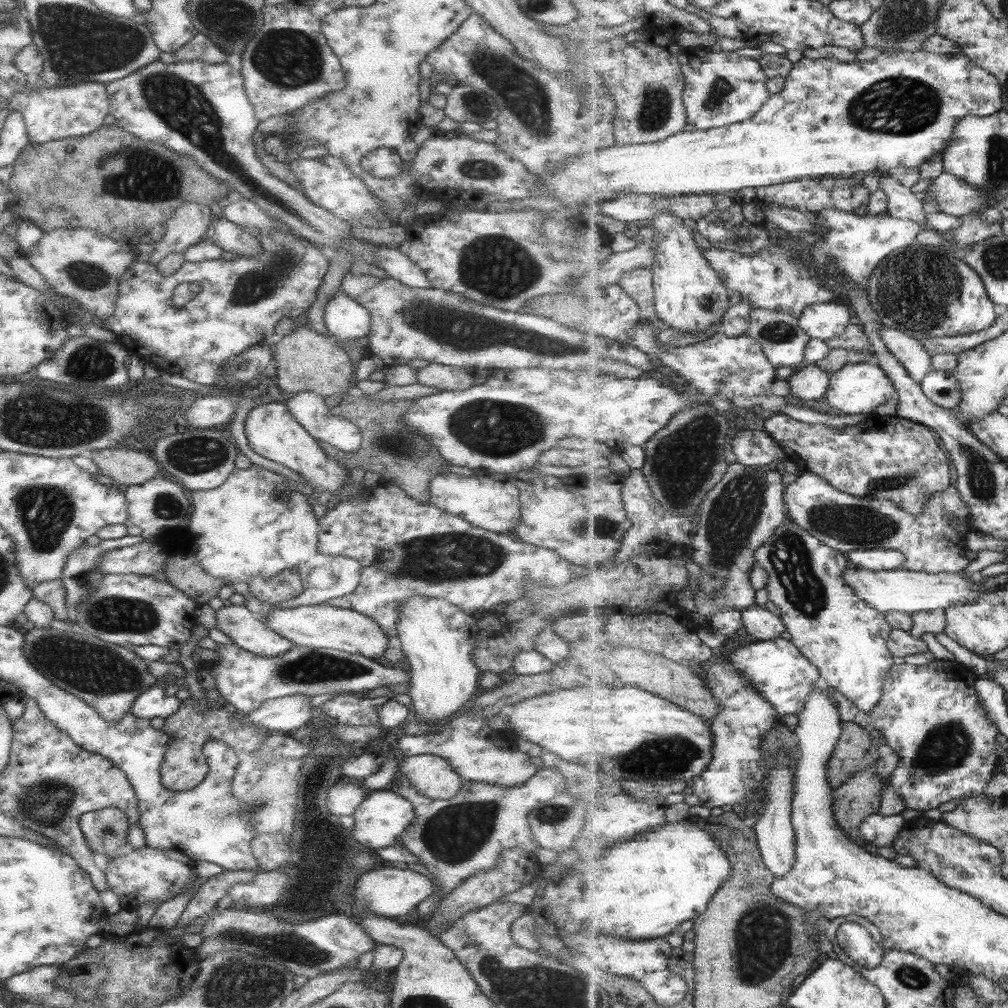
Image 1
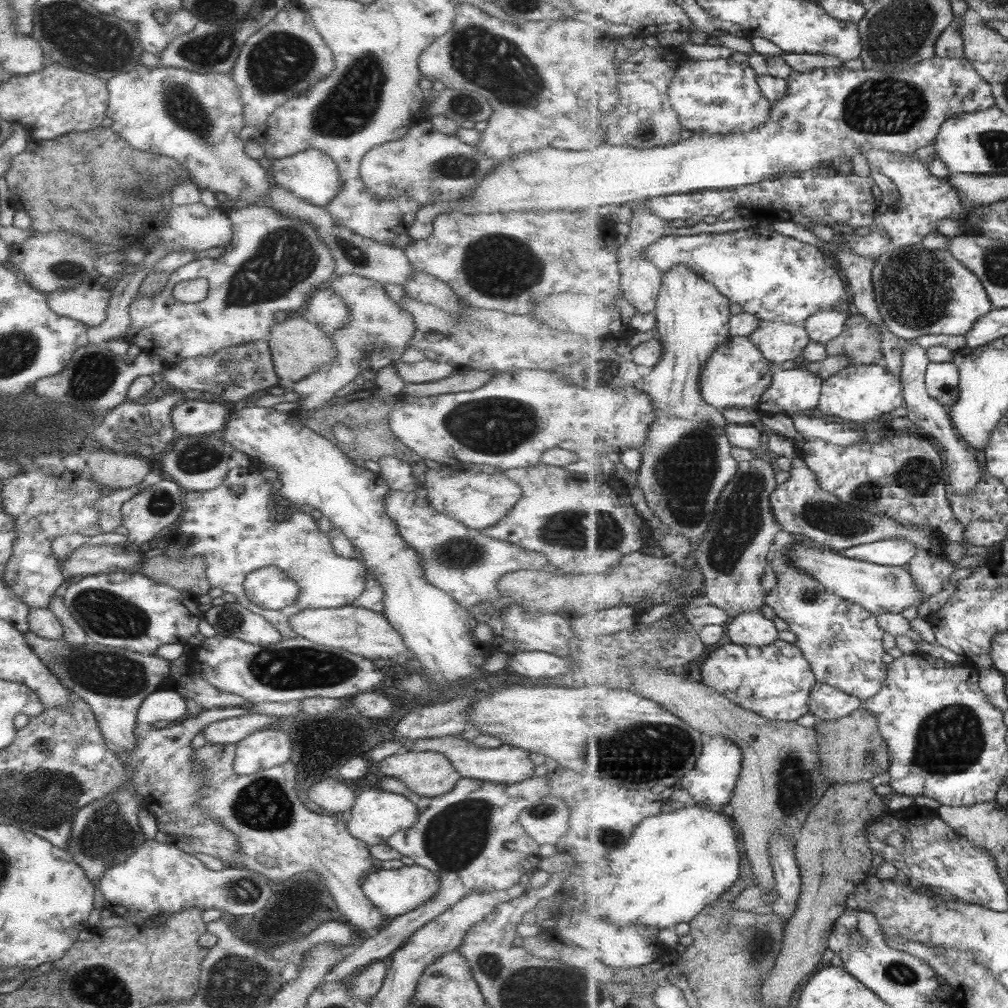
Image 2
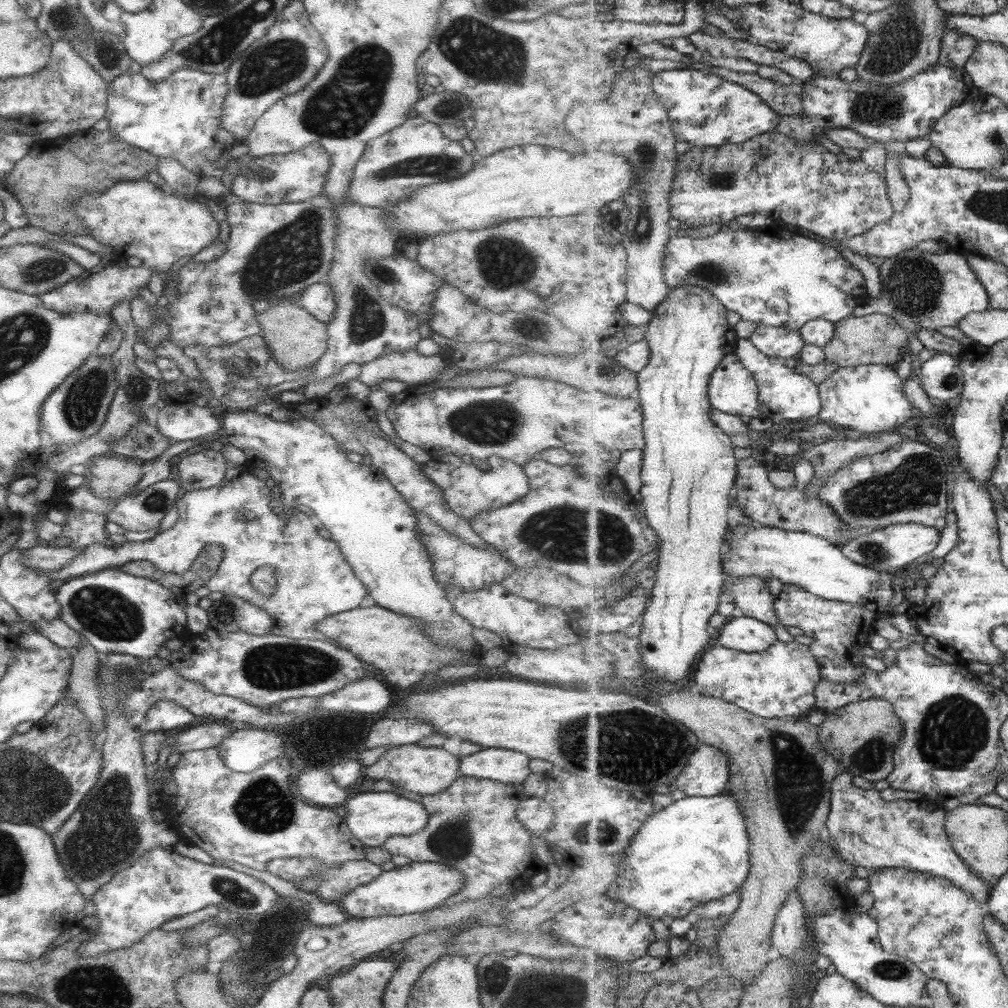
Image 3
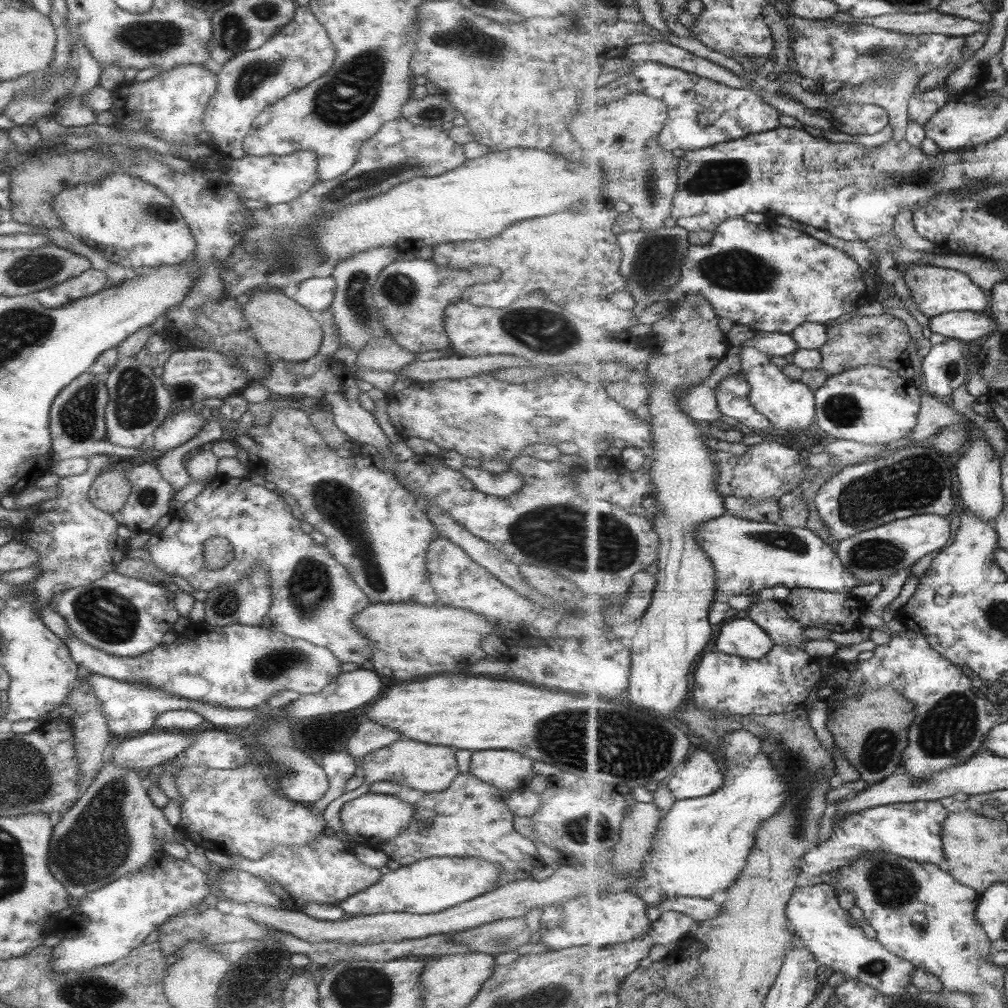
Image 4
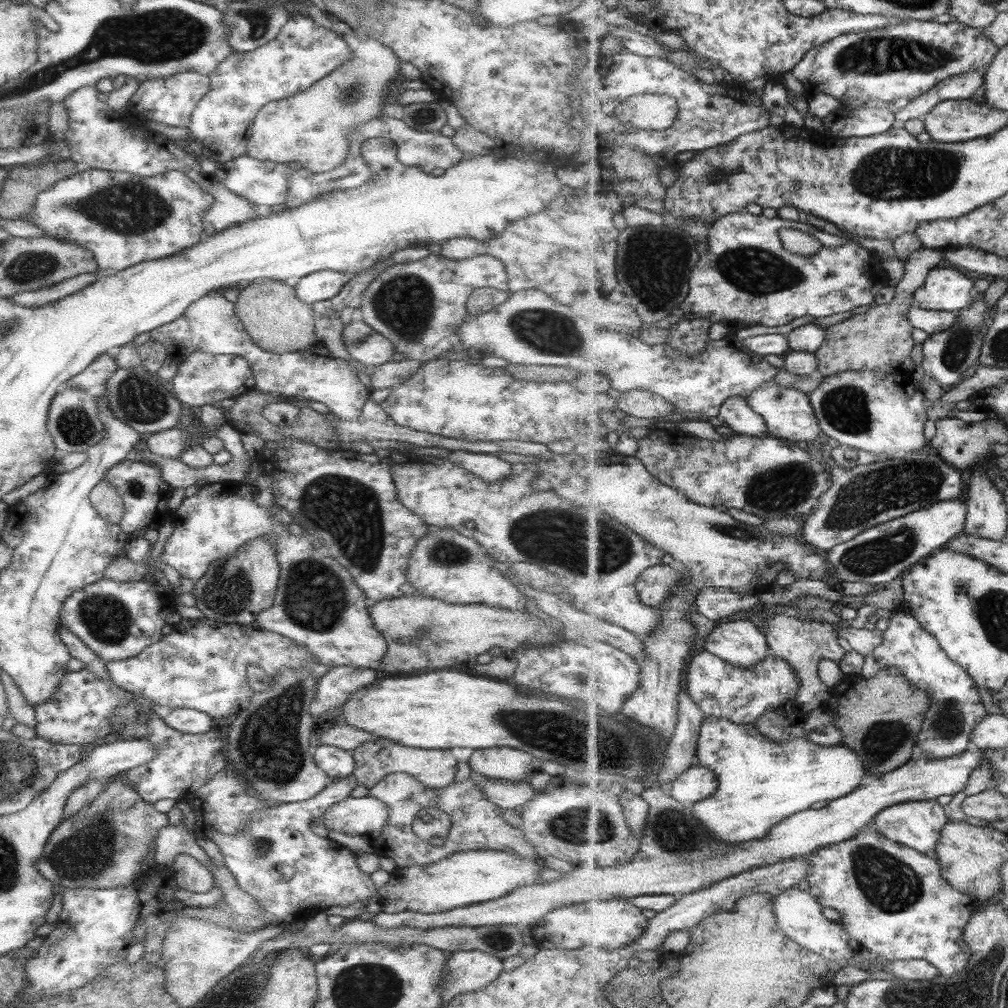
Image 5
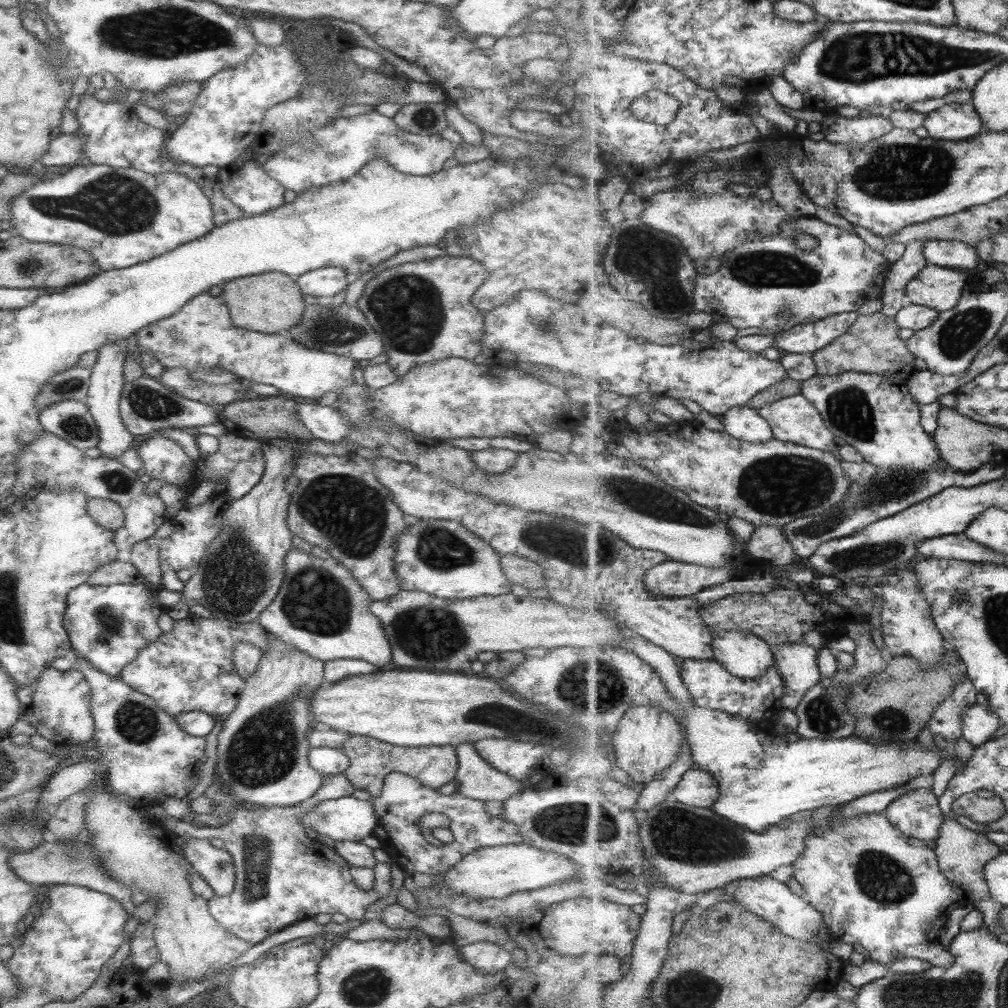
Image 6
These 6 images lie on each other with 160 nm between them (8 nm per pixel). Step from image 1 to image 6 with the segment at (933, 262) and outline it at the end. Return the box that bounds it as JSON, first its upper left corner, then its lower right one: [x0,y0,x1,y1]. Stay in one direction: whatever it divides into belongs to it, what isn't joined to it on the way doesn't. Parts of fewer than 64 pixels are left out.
[907,263,968,311]

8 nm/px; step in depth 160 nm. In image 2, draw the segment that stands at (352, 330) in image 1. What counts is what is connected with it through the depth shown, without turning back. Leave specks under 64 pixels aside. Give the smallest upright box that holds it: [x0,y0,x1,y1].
[301,287,348,330]

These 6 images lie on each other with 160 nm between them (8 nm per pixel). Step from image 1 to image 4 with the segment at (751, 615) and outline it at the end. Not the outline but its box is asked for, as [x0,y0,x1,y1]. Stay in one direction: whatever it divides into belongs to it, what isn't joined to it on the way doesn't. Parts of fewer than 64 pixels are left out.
[715,618,775,660]

